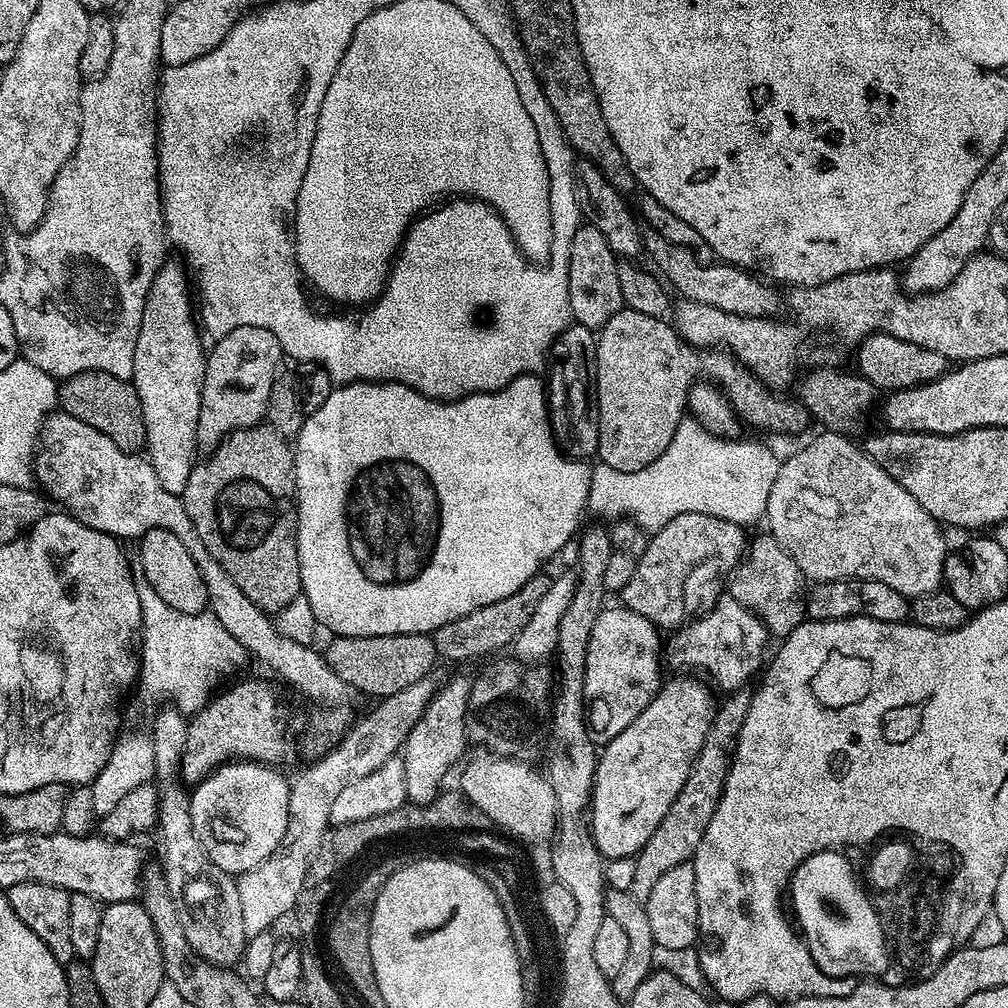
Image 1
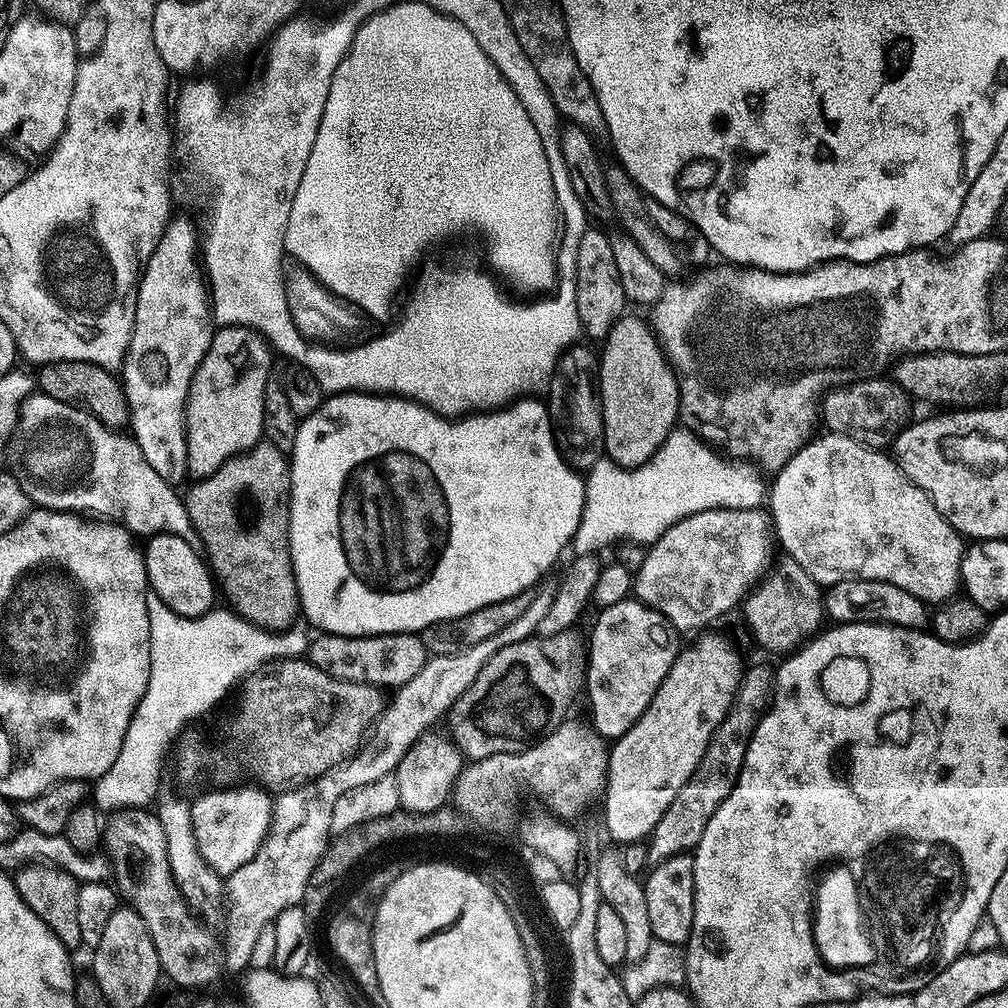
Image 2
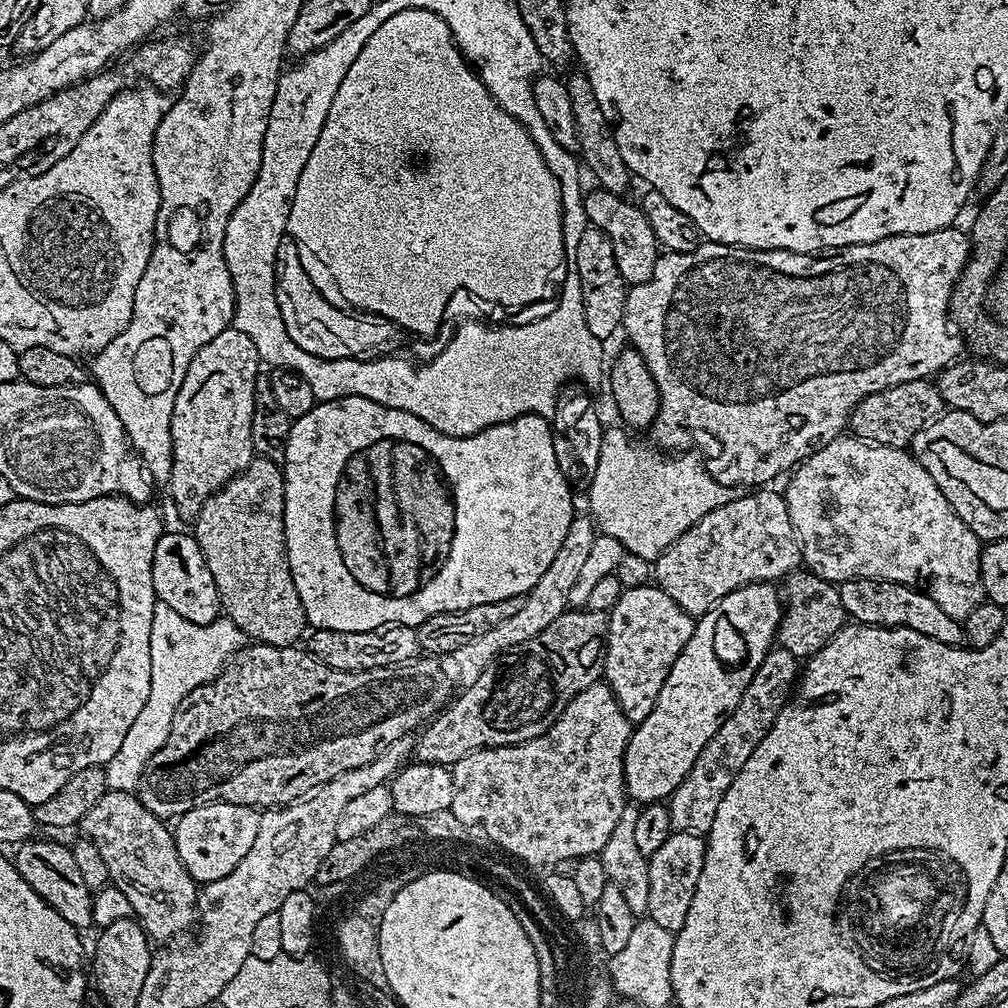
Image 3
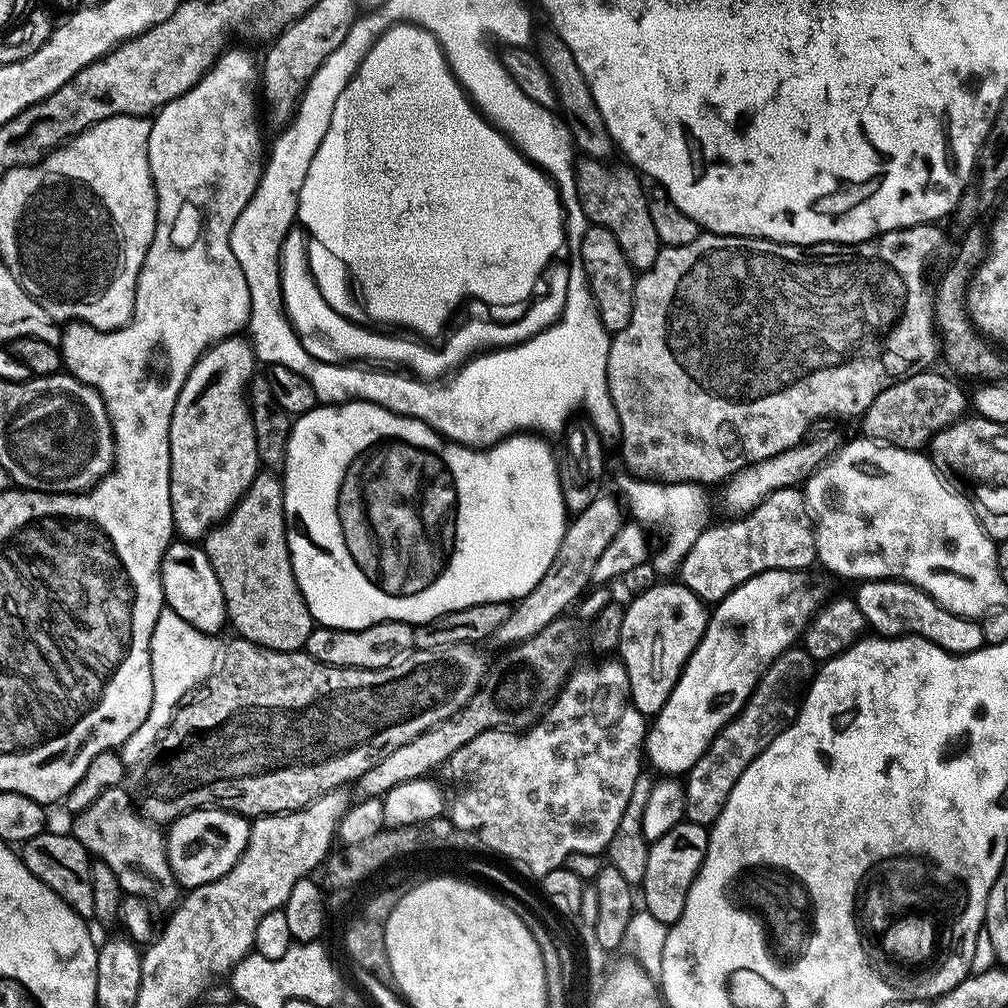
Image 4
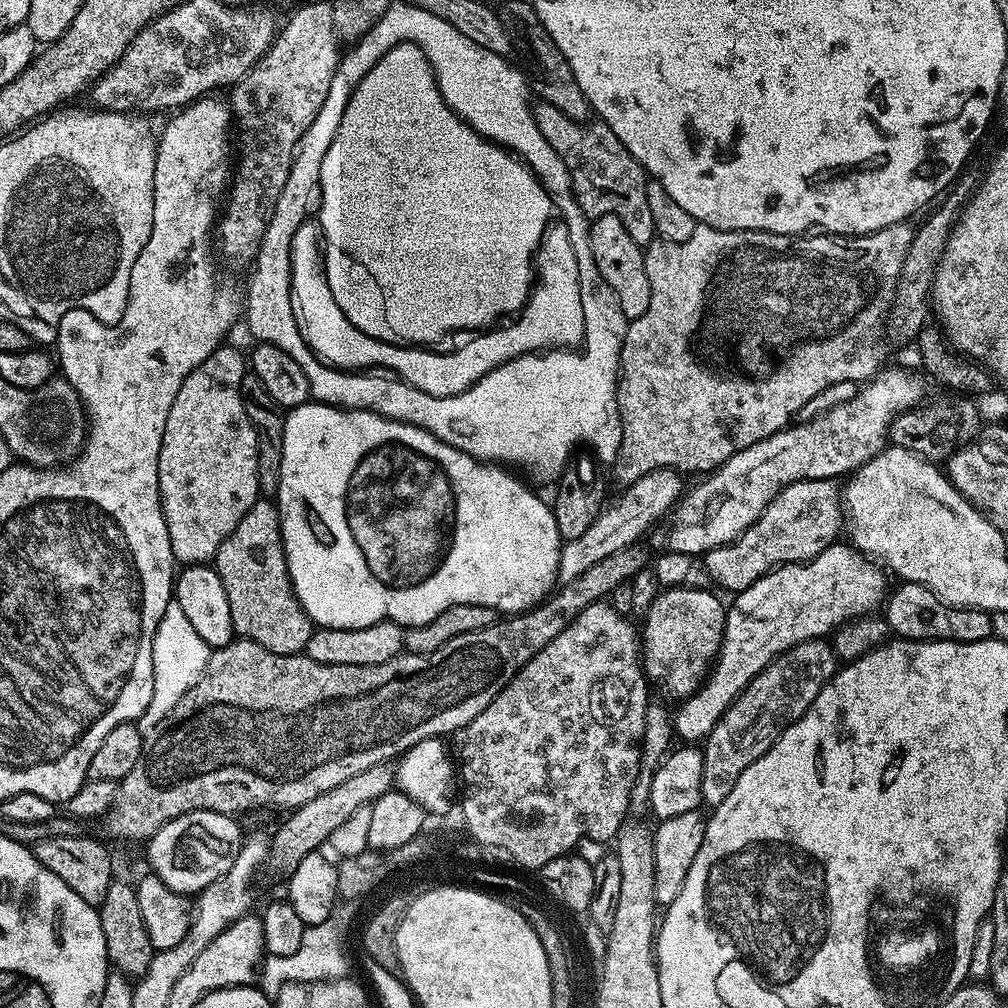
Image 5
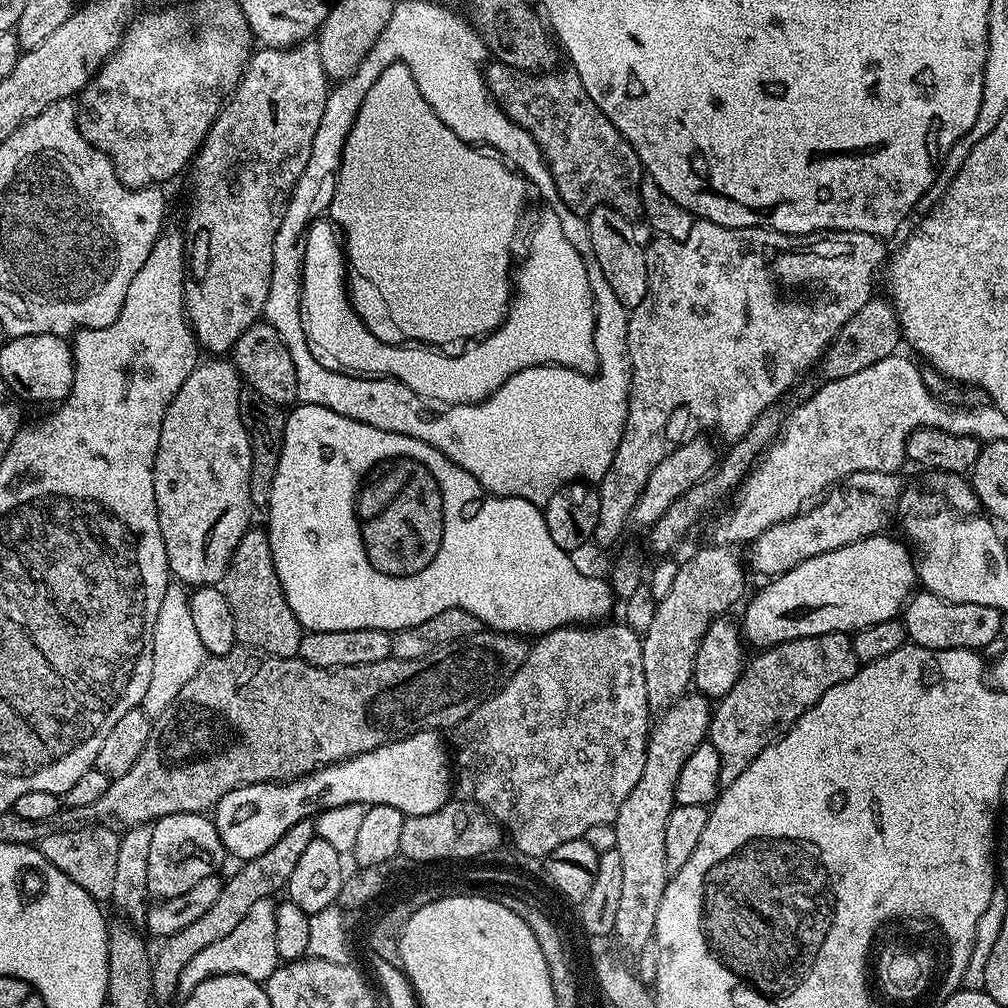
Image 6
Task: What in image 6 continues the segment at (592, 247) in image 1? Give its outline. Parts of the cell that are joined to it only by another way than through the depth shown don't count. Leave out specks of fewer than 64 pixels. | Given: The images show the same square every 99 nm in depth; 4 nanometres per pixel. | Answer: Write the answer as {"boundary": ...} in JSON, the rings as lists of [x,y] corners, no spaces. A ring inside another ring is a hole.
{"boundary":[[[607,204],[598,205],[593,212],[587,213],[586,219],[590,246],[594,246],[594,258],[598,258],[598,266],[602,266],[606,282],[610,282],[614,295],[624,308],[636,308],[648,293],[648,257],[645,245],[640,245],[640,240],[636,237],[637,225]]]}

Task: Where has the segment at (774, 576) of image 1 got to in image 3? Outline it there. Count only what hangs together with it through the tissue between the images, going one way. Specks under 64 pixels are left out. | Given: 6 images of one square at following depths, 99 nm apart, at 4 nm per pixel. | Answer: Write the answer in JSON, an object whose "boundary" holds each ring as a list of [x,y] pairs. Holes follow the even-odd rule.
{"boundary":[[[807,570],[789,572],[782,584],[782,611],[775,643],[797,658],[814,655],[841,632],[846,623],[839,587]]]}

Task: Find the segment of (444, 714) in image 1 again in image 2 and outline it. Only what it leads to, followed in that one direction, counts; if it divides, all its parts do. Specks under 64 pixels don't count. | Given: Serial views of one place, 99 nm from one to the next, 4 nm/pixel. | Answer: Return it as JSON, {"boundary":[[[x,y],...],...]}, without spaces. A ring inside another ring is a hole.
{"boundary":[[[425,734],[416,740],[396,767],[394,775],[398,782],[398,798],[403,811],[417,814],[441,811],[445,807],[443,804],[449,803],[460,769],[466,763],[447,735],[432,735]]]}

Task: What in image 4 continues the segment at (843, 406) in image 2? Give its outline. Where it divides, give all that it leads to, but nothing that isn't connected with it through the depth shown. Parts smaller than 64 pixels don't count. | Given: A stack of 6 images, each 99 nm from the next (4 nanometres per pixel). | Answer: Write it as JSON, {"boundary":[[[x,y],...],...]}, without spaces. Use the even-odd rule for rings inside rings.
{"boundary":[[[936,371],[916,372],[882,390],[882,394],[878,394],[878,398],[874,398],[864,411],[863,435],[881,444],[893,444],[895,448],[914,452],[923,449],[943,428],[961,419],[965,415],[964,407],[967,404],[969,407],[969,397],[968,400],[964,397],[963,390],[959,388],[961,385],[951,375]]]}

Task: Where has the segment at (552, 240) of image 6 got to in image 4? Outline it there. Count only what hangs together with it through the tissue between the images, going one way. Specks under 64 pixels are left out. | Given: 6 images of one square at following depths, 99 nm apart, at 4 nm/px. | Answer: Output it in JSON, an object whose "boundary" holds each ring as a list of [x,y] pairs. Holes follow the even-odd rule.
{"boundary":[[[294,226],[286,234],[280,251],[280,289],[284,295],[284,311],[288,313],[288,321],[292,324],[302,346],[315,360],[329,362],[385,360],[388,363],[385,365],[399,366],[411,373],[413,377],[425,382],[436,382],[455,373],[474,356],[497,348],[513,348],[516,344],[527,344],[530,338],[547,333],[549,326],[555,324],[564,313],[566,290],[570,286],[570,273],[567,263],[556,262],[551,265],[547,273],[548,289],[545,290],[544,296],[537,295],[523,309],[525,312],[517,320],[508,320],[505,324],[499,324],[496,320],[472,320],[469,324],[462,325],[441,348],[431,348],[428,345],[431,343],[421,342],[416,338],[405,338],[400,334],[383,336],[380,333],[383,331],[373,330],[371,327],[347,320],[342,314],[338,314],[338,310],[330,306],[330,302],[326,302],[326,298],[322,298],[322,290],[318,290],[316,279],[312,277],[310,270],[308,241],[304,229],[299,226]]]}

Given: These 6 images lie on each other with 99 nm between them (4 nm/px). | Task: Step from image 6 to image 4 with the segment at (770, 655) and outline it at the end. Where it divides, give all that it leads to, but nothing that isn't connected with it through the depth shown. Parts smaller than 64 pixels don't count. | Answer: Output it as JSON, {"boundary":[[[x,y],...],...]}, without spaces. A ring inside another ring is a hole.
{"boundary":[[[793,646],[779,656],[765,670],[758,686],[750,694],[743,710],[712,739],[706,754],[694,762],[692,769],[686,773],[683,781],[686,794],[684,815],[690,822],[710,826],[722,814],[722,806],[726,806],[726,798],[730,798],[730,790],[734,790],[734,782],[742,778],[742,770],[774,742],[774,738],[787,728],[800,712],[797,694],[803,693],[812,683],[814,661],[803,647]]]}

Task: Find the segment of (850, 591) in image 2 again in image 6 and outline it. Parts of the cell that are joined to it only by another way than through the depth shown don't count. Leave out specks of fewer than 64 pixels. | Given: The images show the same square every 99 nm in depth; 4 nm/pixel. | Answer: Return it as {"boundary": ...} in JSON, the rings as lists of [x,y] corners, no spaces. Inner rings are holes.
{"boundary":[[[923,590],[913,591],[908,597],[902,609],[902,619],[904,628],[908,631],[908,640],[930,650],[984,650],[987,644],[1001,639],[1000,627],[1003,622],[999,608],[978,606],[974,602],[950,602]]]}

